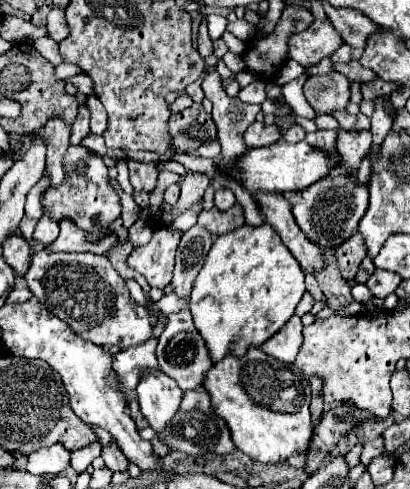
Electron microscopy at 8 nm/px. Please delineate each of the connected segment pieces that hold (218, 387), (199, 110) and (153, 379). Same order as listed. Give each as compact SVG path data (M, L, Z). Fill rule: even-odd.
M250 348L242 358L226 354L206 372L204 388L210 392L216 414L230 426L236 448L248 454L252 460L262 464L278 464L286 462L294 454L306 454L306 450L310 450L310 438L314 434L310 418L310 384L302 370L298 370L294 364L284 364L272 356L266 356L260 348Z
M192 104L190 108L176 112L168 120L170 146L176 152L196 150L200 144L216 138L216 126L210 114L204 112L202 104Z
M150 370L140 380L136 388L138 404L156 434L160 434L160 430L166 430L166 424L170 424L170 418L174 418L174 414L178 412L182 394L184 392L178 390L178 384L170 376L156 370Z

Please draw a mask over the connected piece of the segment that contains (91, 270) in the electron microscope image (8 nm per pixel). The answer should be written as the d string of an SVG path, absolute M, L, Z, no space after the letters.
M42 250L32 256L24 280L42 306L64 320L80 338L98 346L118 346L124 350L138 346L138 342L146 342L152 334L146 310L130 298L128 286L104 256L92 252L68 254Z

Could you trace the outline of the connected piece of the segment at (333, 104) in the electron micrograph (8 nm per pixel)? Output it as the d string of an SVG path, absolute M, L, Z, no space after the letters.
M340 72L328 76L310 76L304 84L304 94L316 114L332 114L348 106L350 82Z

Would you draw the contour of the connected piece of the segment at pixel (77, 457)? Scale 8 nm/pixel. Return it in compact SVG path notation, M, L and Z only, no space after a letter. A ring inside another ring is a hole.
M98 440L92 442L90 446L82 446L82 450L72 452L72 462L70 464L74 466L74 470L84 472L92 464L92 460L100 456L100 450L102 450L102 444Z

